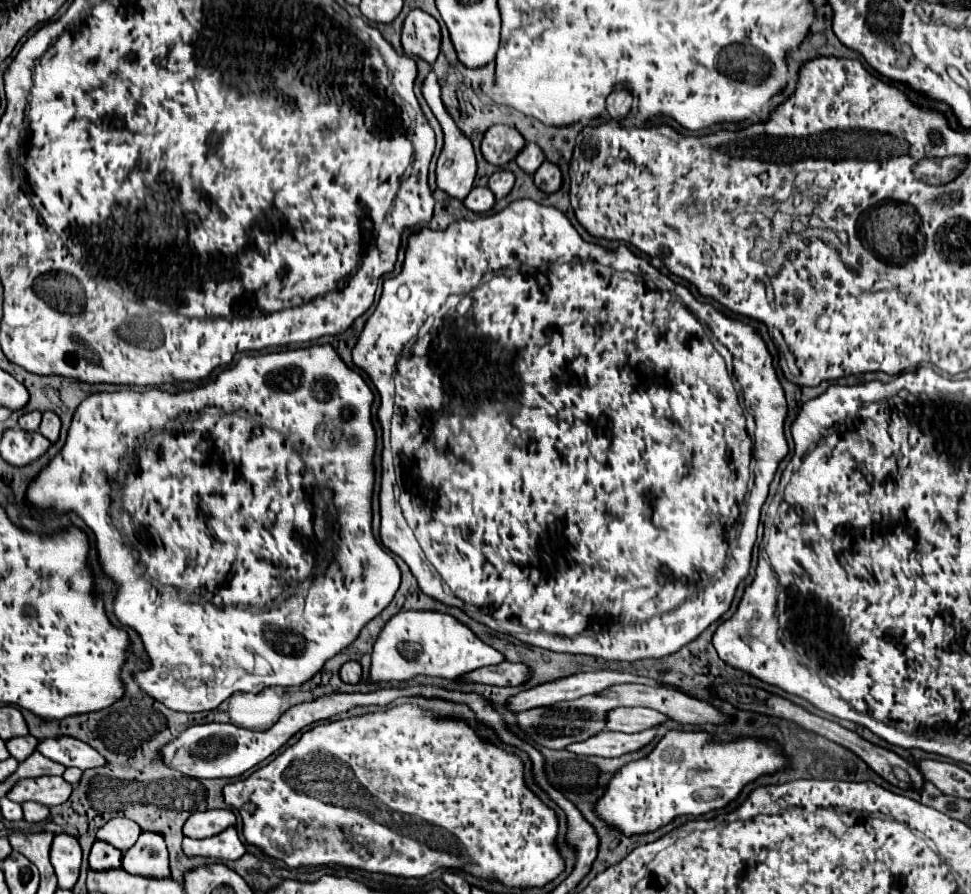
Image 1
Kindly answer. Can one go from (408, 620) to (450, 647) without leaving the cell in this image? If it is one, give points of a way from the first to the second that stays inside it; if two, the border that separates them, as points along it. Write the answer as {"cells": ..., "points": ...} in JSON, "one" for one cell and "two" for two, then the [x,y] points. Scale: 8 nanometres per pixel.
{"cells":"one","points":[[446,644]]}

